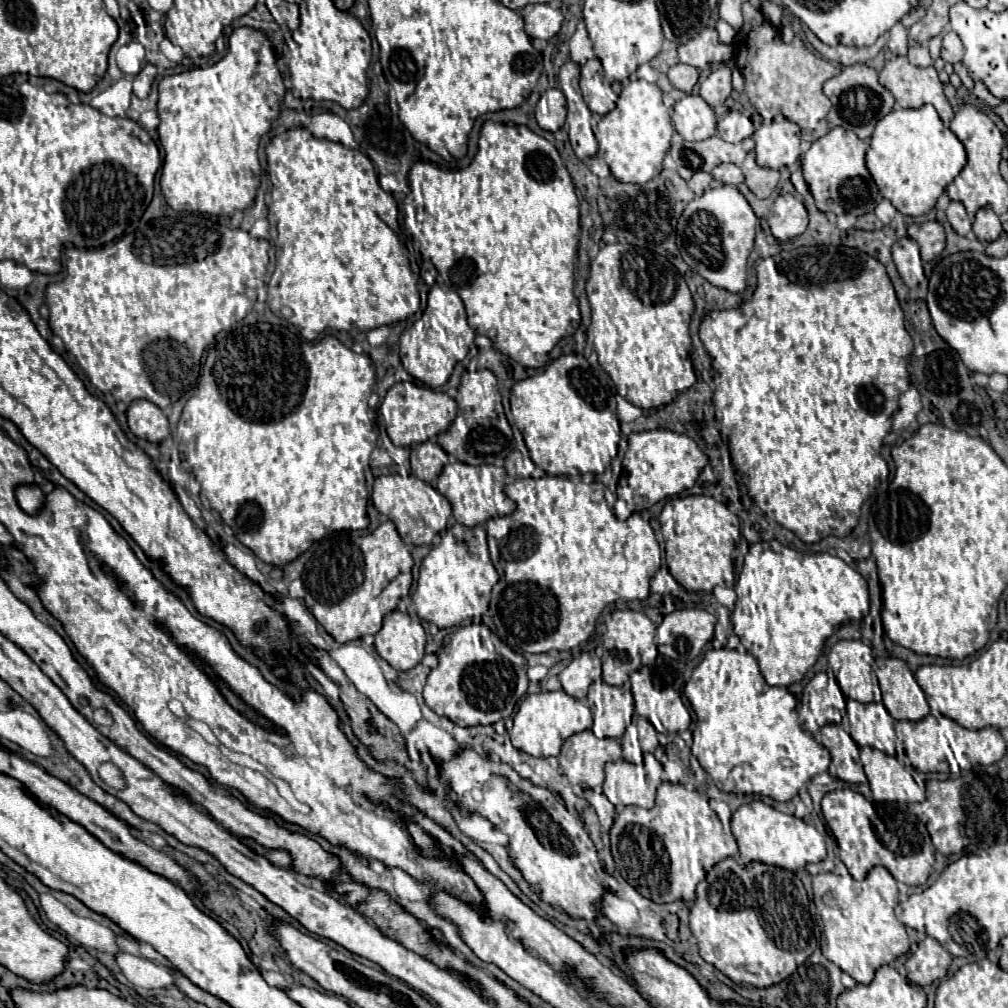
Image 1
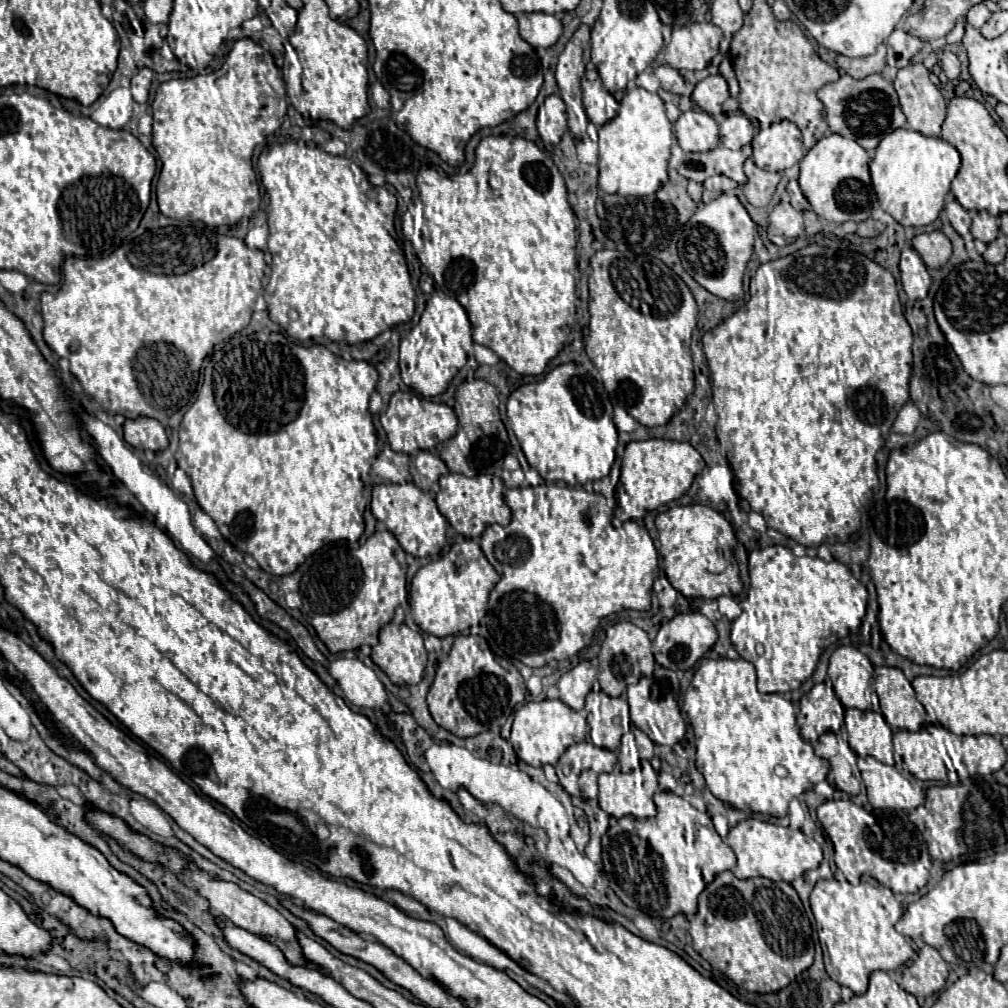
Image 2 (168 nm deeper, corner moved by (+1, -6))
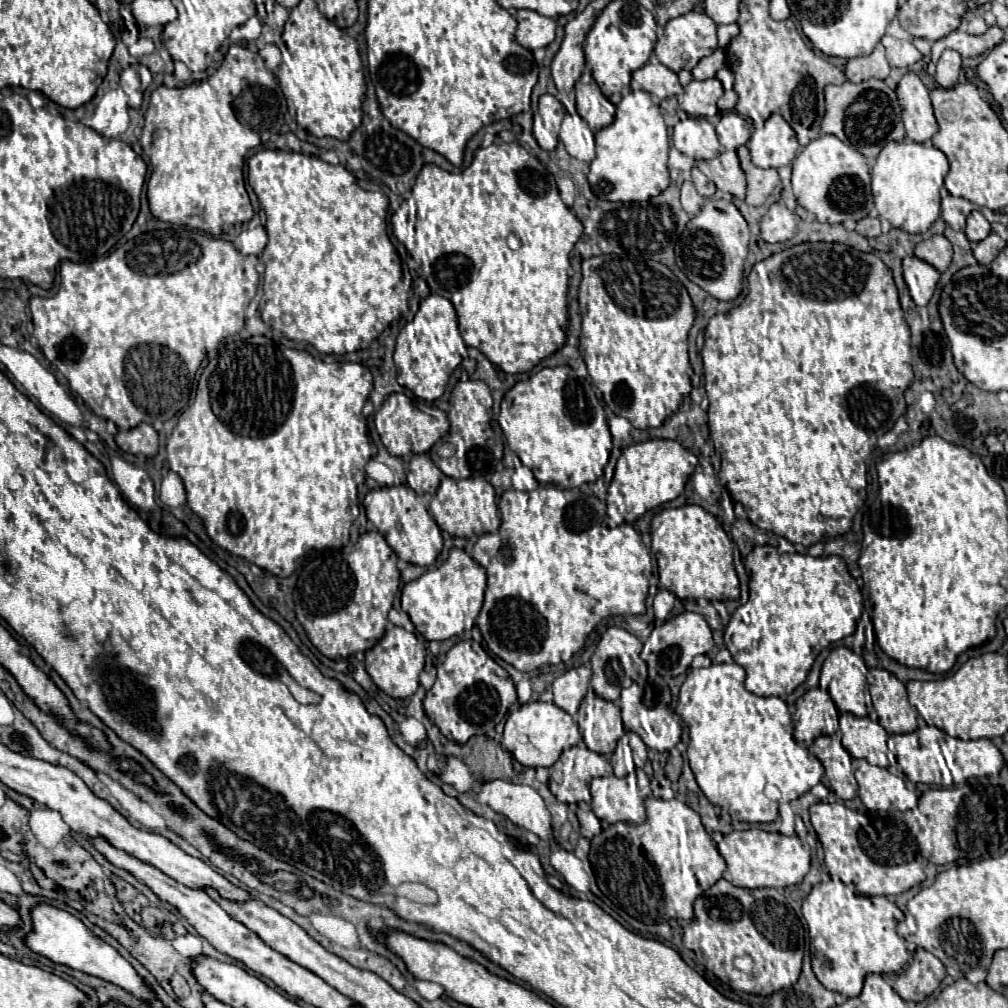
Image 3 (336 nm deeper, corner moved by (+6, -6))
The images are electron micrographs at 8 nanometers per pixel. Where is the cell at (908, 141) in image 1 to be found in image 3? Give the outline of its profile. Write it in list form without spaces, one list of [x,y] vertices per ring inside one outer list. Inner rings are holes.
[[[887,142],[871,168],[871,190],[879,216],[887,218],[895,228],[905,232],[927,232],[939,218],[939,190],[943,188],[943,178],[947,172],[947,156],[931,142]]]

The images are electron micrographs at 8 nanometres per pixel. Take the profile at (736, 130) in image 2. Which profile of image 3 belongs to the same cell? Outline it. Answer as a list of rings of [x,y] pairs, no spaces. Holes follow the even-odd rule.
[[[723,112],[717,124],[719,142],[727,150],[737,150],[739,146],[747,144],[747,140],[751,138],[751,132],[753,132],[753,124],[749,124],[737,112]]]

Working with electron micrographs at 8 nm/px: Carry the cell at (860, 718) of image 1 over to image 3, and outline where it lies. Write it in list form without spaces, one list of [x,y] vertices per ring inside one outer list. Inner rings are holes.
[[[843,712],[839,716],[839,728],[843,732],[843,746],[853,758],[865,758],[869,764],[888,767],[887,740],[889,735],[877,720],[857,718]]]

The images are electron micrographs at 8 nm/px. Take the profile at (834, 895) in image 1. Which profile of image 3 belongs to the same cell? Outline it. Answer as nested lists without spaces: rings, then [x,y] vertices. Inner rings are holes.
[[[821,882],[803,900],[803,916],[811,934],[813,970],[827,990],[859,996],[863,978],[869,972],[897,972],[909,960],[905,942],[895,932],[897,922],[903,920],[903,912],[885,896],[861,896],[853,890],[853,884]]]

